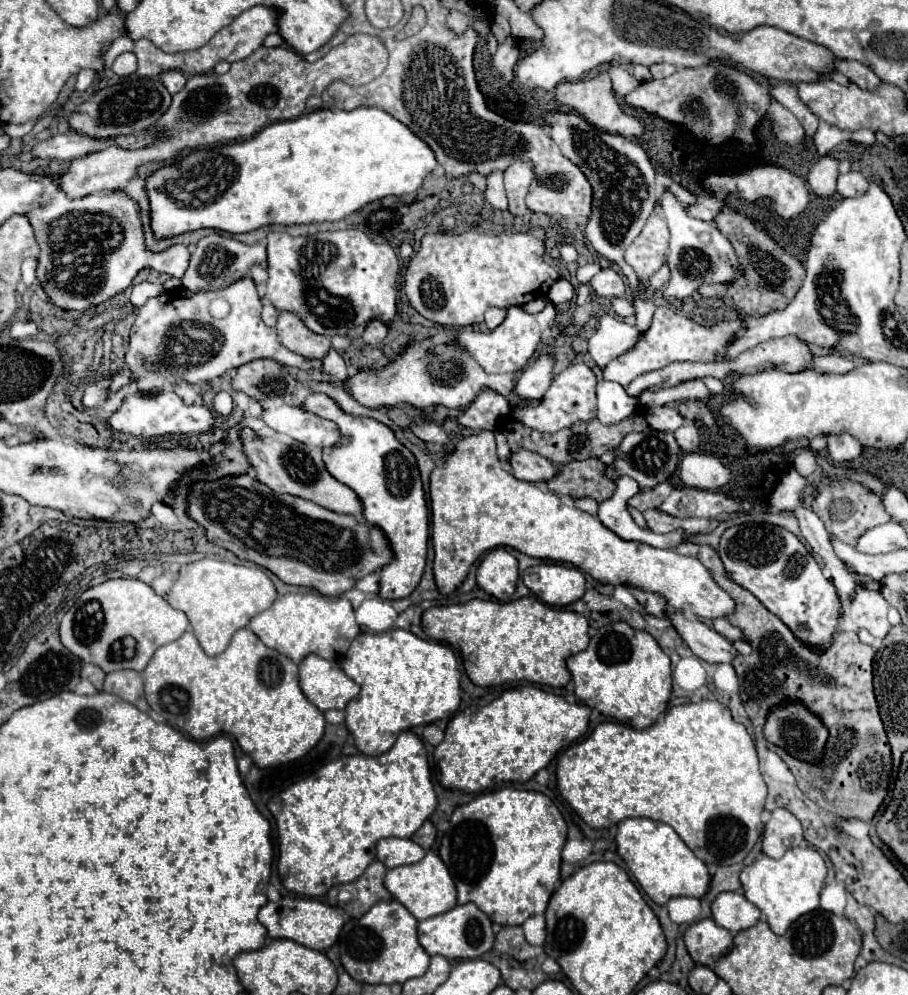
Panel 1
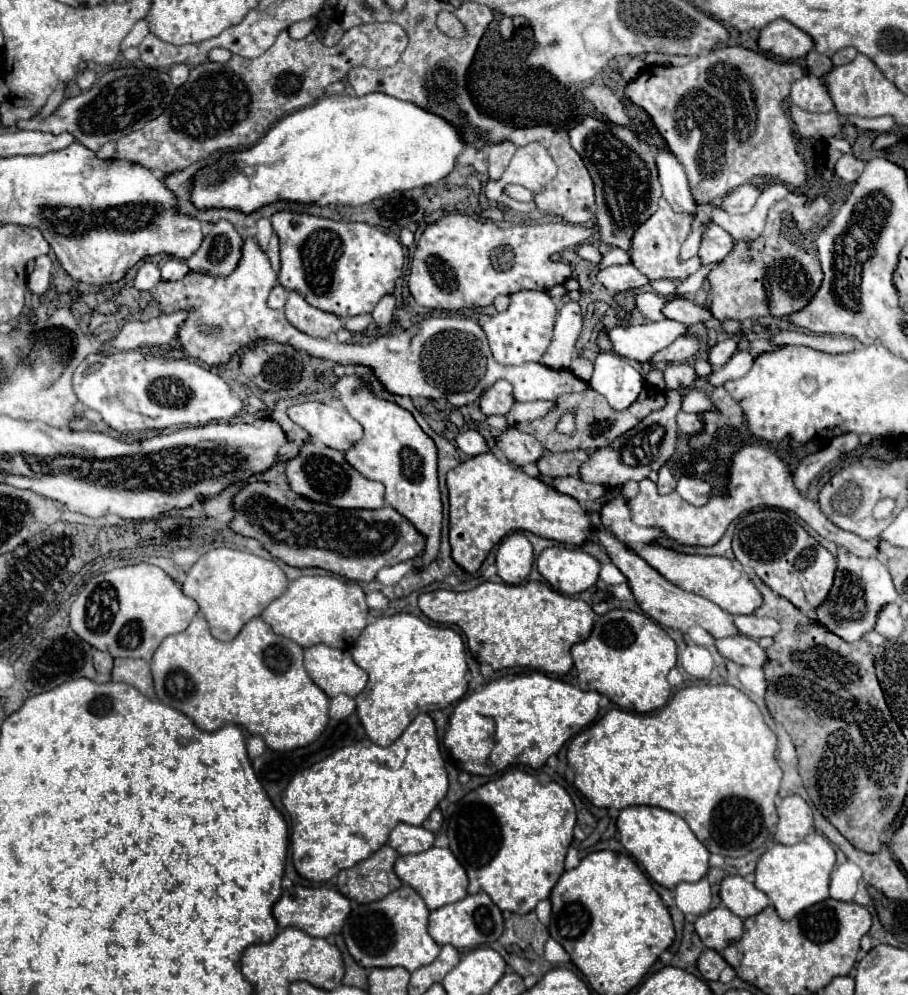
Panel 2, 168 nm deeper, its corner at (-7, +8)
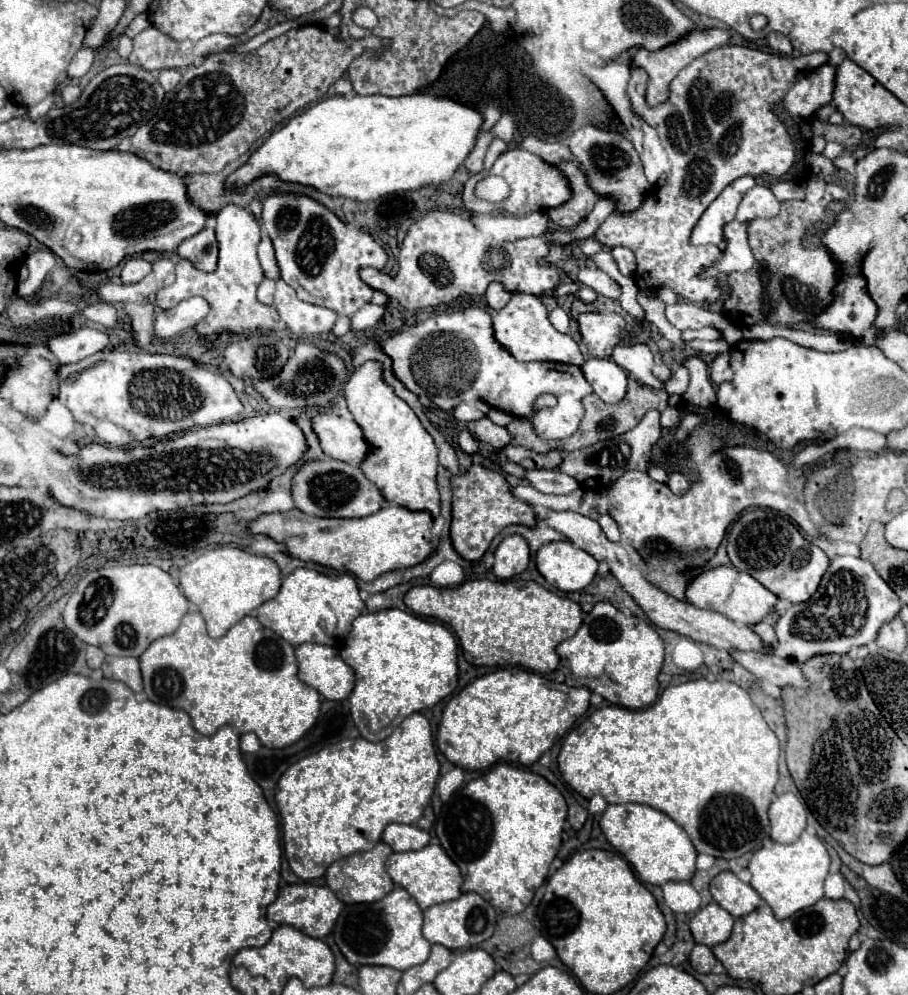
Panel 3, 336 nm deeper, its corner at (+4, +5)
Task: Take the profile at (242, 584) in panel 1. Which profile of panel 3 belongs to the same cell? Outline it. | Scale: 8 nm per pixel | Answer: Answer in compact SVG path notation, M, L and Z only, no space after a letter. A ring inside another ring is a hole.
M217 546L181 568L179 586L203 614L209 636L219 638L243 616L253 614L263 602L277 596L281 588L281 570L267 556L257 556L237 546Z

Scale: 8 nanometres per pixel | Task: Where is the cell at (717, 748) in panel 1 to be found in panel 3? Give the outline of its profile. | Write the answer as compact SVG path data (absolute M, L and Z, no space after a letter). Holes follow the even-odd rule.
M705 678L689 680L683 684L667 686L659 700L647 708L641 710L629 710L623 706L603 706L597 708L591 716L585 718L585 722L577 724L571 732L563 739L563 746L559 752L559 770L563 778L585 798L591 798L595 794L603 794L607 804L623 804L623 802L639 802L639 804L649 804L661 812L665 812L669 818L673 818L685 832L689 834L693 846L697 852L711 854L715 858L739 858L745 852L755 850L763 838L769 834L769 818L767 818L767 808L771 804L773 788L777 784L777 762L779 762L779 740L775 732L767 726L767 722L761 716L761 710L751 702L751 696L747 690L737 686L735 682L725 682L725 680L715 680L709 682Z

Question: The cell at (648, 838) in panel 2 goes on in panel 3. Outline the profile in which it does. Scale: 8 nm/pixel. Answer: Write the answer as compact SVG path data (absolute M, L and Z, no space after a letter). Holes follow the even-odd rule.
M609 804L599 822L605 838L615 846L637 870L639 878L647 884L663 886L669 880L687 882L695 874L697 850L687 832L675 824L667 814L647 804Z

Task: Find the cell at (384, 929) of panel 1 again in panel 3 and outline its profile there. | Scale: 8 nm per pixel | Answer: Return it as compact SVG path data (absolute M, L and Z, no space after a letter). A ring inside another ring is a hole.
M397 886L383 900L371 904L349 904L343 908L335 924L335 942L345 954L345 958L355 966L391 966L395 970L407 970L411 966L423 964L429 958L431 944L421 934L423 912L417 902Z

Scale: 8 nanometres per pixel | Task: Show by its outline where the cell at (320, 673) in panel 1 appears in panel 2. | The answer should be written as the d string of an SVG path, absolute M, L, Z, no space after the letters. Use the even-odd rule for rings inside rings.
M314 645L304 651L304 667L308 677L332 699L336 695L356 697L368 683L368 675L360 669L348 651Z

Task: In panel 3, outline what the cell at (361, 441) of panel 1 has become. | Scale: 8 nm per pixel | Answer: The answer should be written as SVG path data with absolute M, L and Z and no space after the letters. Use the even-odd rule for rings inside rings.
M367 360L351 374L343 390L349 412L363 428L365 440L371 444L367 460L359 466L363 474L379 486L381 494L389 502L409 510L429 510L433 516L439 516L437 446L409 404L403 402L383 380L383 364Z

